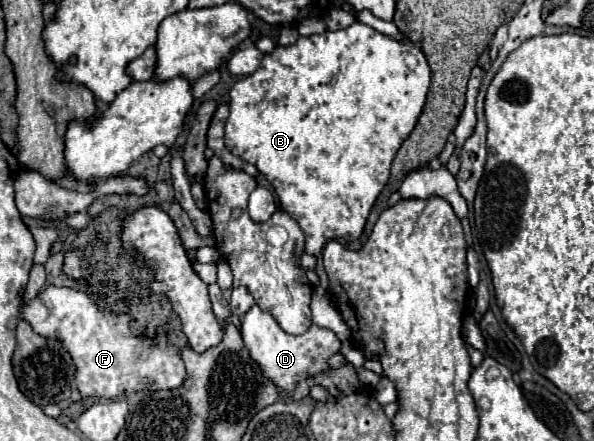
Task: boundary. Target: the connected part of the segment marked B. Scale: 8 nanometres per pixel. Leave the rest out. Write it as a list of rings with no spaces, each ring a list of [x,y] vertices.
[[[354,22],[350,28],[342,28],[342,30],[326,30],[320,36],[318,34],[300,36],[290,46],[276,44],[276,48],[262,58],[262,64],[254,74],[238,80],[232,86],[232,90],[230,90],[230,116],[226,120],[226,148],[232,154],[240,156],[242,160],[254,164],[264,174],[264,178],[274,186],[274,190],[278,194],[280,208],[284,212],[288,212],[298,222],[298,226],[302,228],[304,238],[306,238],[306,246],[304,246],[306,254],[320,256],[322,248],[330,240],[342,238],[346,242],[352,242],[352,240],[358,240],[362,236],[370,208],[374,206],[378,194],[382,192],[382,188],[386,186],[386,182],[390,178],[392,160],[394,160],[398,148],[402,146],[402,142],[414,130],[418,116],[422,114],[426,94],[428,94],[428,86],[430,86],[430,68],[426,64],[424,52],[420,50],[420,46],[416,46],[408,38],[394,40],[390,36],[376,32],[374,28],[370,28],[368,24],[362,24],[362,22]]]

